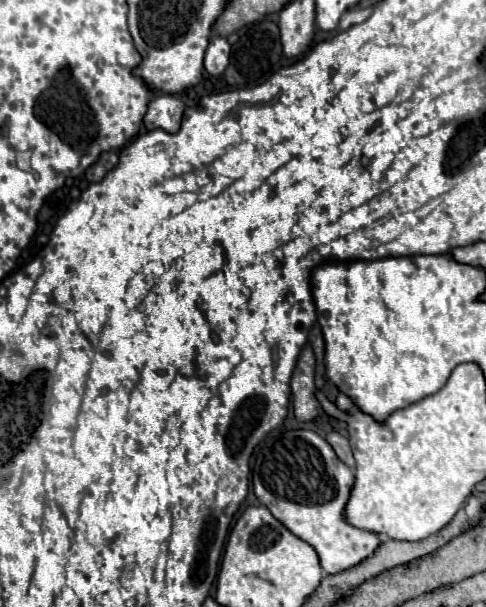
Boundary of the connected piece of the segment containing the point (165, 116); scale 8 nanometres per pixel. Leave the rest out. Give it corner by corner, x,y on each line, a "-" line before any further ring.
156,95
148,103
148,111
144,115
146,129
162,129
166,133
178,133
180,121
184,113
184,103
174,95

